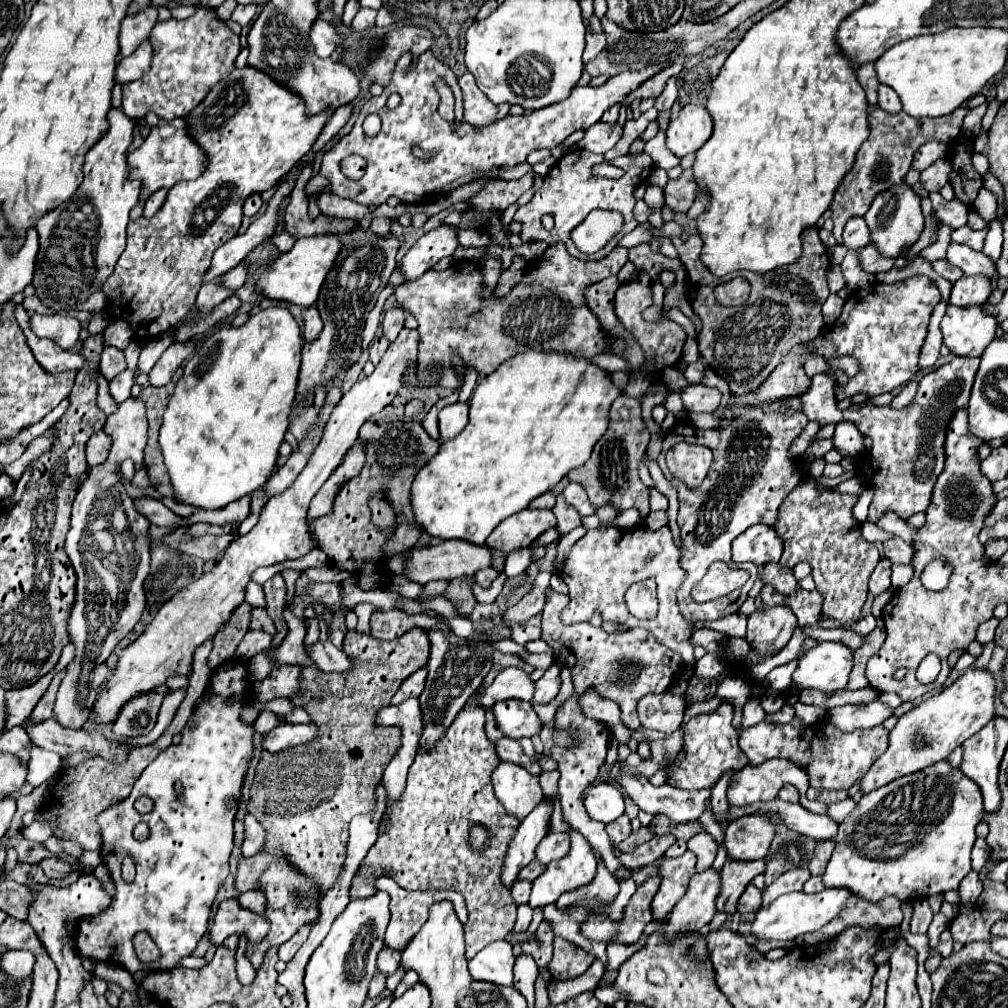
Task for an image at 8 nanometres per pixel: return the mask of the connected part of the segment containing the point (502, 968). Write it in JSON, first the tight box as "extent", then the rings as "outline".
{"extent":[469,941,515,985],"outline":[[[505,941],[489,943],[469,961],[469,975],[475,981],[487,981],[495,985],[513,985],[515,957]]]}

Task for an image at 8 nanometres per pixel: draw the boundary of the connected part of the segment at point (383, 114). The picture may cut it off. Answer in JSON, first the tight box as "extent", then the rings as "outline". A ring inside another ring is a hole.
{"extent":[321,51,671,205],"outline":[[[431,51],[421,53],[419,57],[403,55],[393,71],[393,79],[387,89],[383,89],[383,95],[371,97],[361,113],[357,123],[353,125],[351,133],[345,135],[333,149],[329,149],[323,155],[321,163],[321,175],[325,175],[331,181],[331,189],[339,197],[353,199],[361,205],[381,205],[391,195],[399,197],[403,203],[421,203],[433,195],[435,189],[467,175],[475,173],[477,169],[489,171],[495,167],[513,167],[517,163],[523,163],[527,155],[535,149],[549,149],[555,159],[561,159],[565,153],[563,141],[579,131],[589,129],[593,123],[601,119],[601,115],[621,103],[631,91],[635,91],[641,83],[657,75],[661,69],[669,67],[671,63],[655,63],[649,67],[643,67],[641,71],[625,71],[621,75],[611,77],[601,87],[575,87],[569,95],[569,99],[555,103],[553,107],[545,107],[541,111],[533,111],[519,117],[505,117],[497,123],[491,123],[489,127],[483,127],[477,131],[475,127],[469,127],[461,123],[463,119],[463,101],[461,101],[461,87],[457,83],[457,77],[453,71],[443,65]],[[439,77],[447,77],[447,85],[453,89],[455,97],[455,121],[461,123],[461,127],[453,127],[453,123],[445,121],[437,113],[439,105],[439,93],[435,91],[435,81]],[[391,93],[399,93],[401,103],[395,109],[387,109],[385,101]],[[367,113],[377,113],[383,121],[381,131],[375,137],[365,137],[361,123],[367,117]],[[421,147],[423,151],[433,151],[435,157],[431,161],[417,159],[411,149]],[[349,155],[361,155],[367,161],[365,175],[359,181],[349,181],[343,177],[339,163]]]}

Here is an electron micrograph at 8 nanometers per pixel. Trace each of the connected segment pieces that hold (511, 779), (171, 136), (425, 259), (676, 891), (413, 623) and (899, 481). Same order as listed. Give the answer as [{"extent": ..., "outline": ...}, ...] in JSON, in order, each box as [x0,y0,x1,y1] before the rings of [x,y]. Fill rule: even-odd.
[{"extent":[491,761,543,819],"outline":[[[501,761],[493,769],[491,783],[495,789],[495,797],[517,819],[525,819],[543,799],[539,779],[527,773],[521,765],[509,761]]]},{"extent":[129,119,205,203],"outline":[[[173,119],[173,121],[161,121],[151,129],[147,139],[139,149],[129,153],[129,167],[131,175],[143,181],[141,189],[141,203],[145,203],[155,191],[161,187],[171,189],[177,181],[183,179],[197,179],[205,171],[205,153],[185,135],[185,119]]]},{"extent":[399,225,459,281],"outline":[[[439,225],[437,229],[429,231],[403,255],[401,265],[399,265],[403,279],[415,281],[427,269],[431,269],[441,257],[453,255],[457,245],[459,245],[459,241],[457,241],[455,227]]]},{"extent":[651,851,697,921],"outline":[[[685,851],[677,859],[659,861],[661,883],[659,883],[659,891],[655,893],[653,903],[651,903],[655,921],[667,917],[667,913],[671,913],[671,909],[681,899],[681,895],[685,895],[689,879],[695,875],[695,861],[697,859],[693,859],[691,851]]]},{"extent":[371,609,449,641],"outline":[[[393,609],[387,613],[373,613],[371,617],[371,637],[381,639],[381,641],[391,641],[401,637],[403,633],[407,633],[413,627],[421,627],[421,629],[429,629],[437,625],[443,631],[449,631],[449,627],[441,621],[441,619],[433,619],[429,615],[407,615],[403,611]]]},{"extent":[801,359,979,523],"outline":[[[953,359],[951,363],[945,363],[939,369],[923,375],[915,399],[903,409],[893,409],[891,405],[873,405],[871,401],[859,405],[853,403],[847,409],[839,409],[835,403],[835,381],[824,373],[813,376],[809,391],[801,395],[803,413],[807,419],[817,421],[819,427],[849,421],[857,425],[859,431],[863,429],[865,435],[869,435],[873,441],[871,448],[864,452],[866,454],[855,466],[857,474],[866,476],[875,489],[867,521],[875,523],[887,511],[895,513],[899,519],[909,519],[911,515],[921,513],[929,507],[933,483],[941,475],[945,463],[943,441],[949,421],[955,411],[967,407],[977,367],[979,359]],[[862,469],[867,469],[867,472]]]}]

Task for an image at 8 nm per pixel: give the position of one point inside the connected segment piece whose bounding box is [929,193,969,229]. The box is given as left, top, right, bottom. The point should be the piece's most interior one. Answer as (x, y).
(951, 213)

